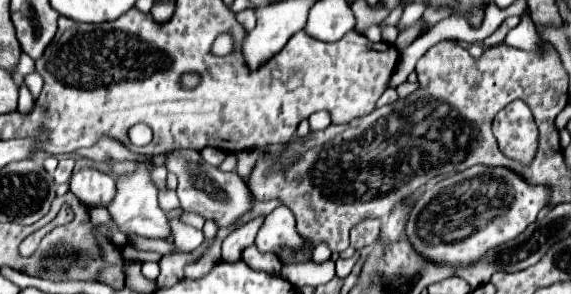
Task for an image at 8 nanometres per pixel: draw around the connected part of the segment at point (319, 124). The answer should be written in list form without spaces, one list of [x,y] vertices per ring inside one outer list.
[[[319,111],[319,113],[313,113],[309,117],[309,125],[311,125],[311,131],[323,131],[323,129],[327,129],[331,125],[331,119],[329,119],[329,115],[325,111]]]

